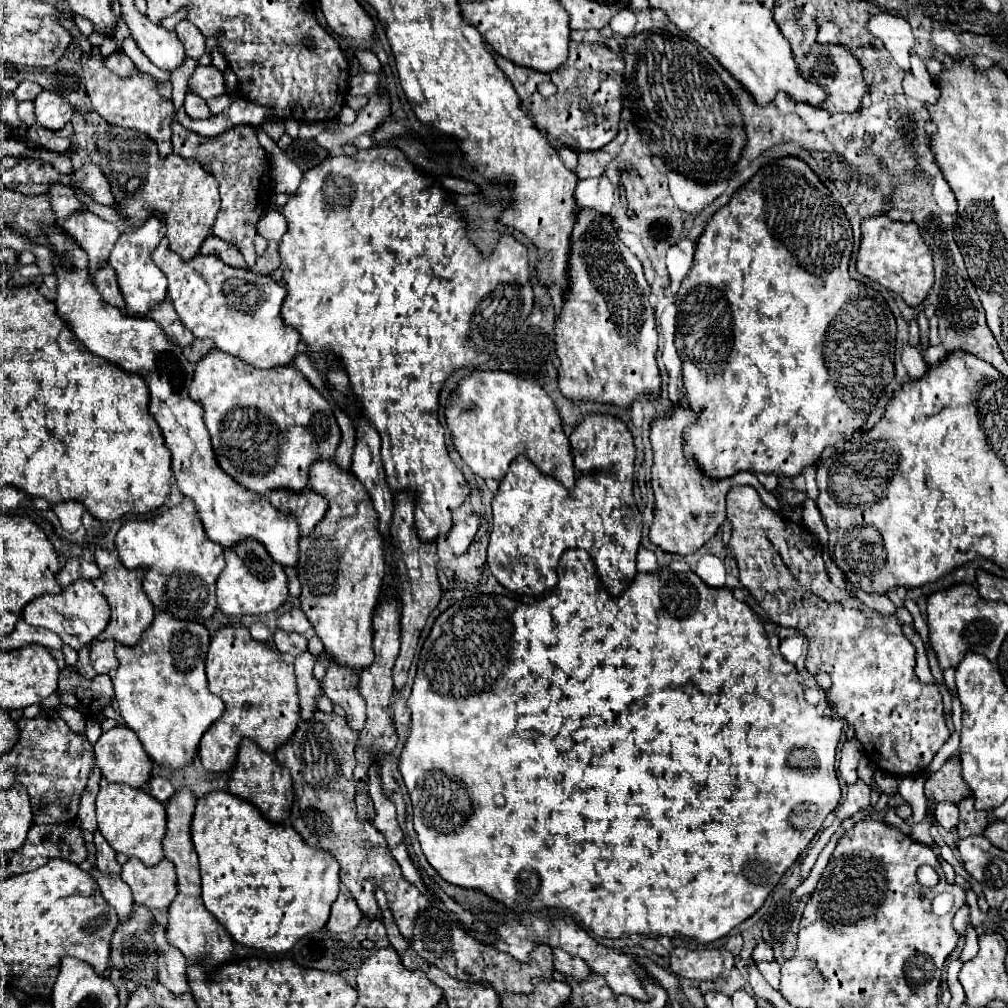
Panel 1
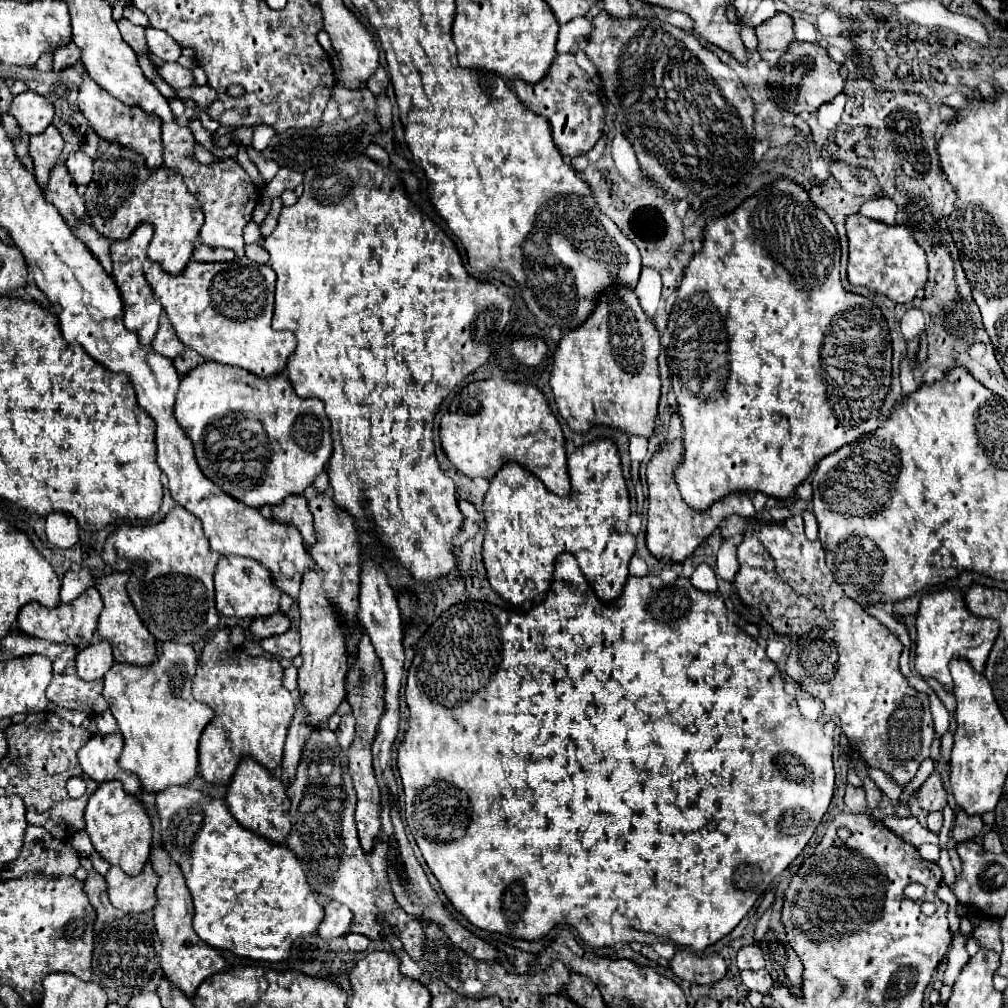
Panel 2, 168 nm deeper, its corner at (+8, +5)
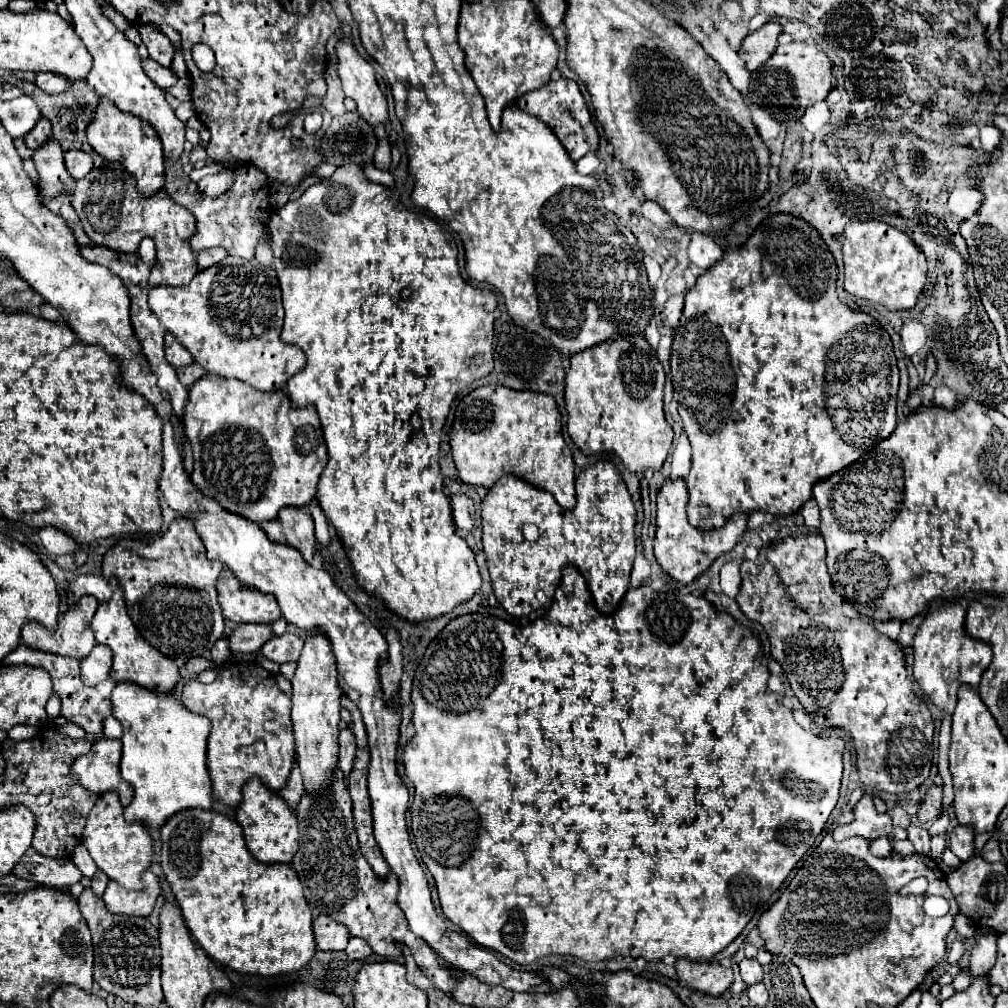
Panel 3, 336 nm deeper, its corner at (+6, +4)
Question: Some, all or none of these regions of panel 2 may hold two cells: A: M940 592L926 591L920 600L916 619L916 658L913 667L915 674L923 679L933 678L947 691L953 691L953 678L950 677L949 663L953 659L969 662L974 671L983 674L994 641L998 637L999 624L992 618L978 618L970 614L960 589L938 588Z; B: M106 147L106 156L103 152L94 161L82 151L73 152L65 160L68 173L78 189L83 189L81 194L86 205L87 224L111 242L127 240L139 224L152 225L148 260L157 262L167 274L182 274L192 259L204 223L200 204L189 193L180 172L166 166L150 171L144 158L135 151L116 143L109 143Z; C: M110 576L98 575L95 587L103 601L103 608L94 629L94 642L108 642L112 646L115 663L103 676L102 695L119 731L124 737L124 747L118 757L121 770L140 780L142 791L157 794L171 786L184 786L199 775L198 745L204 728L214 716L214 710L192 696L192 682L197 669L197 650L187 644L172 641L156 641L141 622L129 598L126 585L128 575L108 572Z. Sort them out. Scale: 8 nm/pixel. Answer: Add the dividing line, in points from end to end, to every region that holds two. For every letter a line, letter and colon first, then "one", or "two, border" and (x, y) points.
A: one
B: two, border (93, 161), (92, 178), (83, 189)
C: two, border (157, 641), (155, 644), (156, 658), (152, 664), (134, 665), (132, 663), (115, 662)

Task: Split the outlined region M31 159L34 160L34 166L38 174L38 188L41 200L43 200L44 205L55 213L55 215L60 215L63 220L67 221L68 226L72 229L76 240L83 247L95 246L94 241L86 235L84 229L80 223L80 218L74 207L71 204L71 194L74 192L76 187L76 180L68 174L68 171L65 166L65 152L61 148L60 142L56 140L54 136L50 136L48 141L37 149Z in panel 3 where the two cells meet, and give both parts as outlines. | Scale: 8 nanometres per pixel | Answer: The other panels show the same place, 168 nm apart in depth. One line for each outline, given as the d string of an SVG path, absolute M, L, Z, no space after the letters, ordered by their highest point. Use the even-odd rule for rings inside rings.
M54 136L37 149L31 159L38 174L38 188L41 200L58 198L62 194L72 194L76 180L68 174L65 166L65 152Z
M62 194L58 198L50 199L49 201L43 200L43 202L52 213L60 215L63 220L67 221L68 226L72 229L74 236L76 236L76 240L81 246L95 246L94 241L84 232L80 223L80 218L78 218L78 214L76 214L74 207L72 207L71 194Z

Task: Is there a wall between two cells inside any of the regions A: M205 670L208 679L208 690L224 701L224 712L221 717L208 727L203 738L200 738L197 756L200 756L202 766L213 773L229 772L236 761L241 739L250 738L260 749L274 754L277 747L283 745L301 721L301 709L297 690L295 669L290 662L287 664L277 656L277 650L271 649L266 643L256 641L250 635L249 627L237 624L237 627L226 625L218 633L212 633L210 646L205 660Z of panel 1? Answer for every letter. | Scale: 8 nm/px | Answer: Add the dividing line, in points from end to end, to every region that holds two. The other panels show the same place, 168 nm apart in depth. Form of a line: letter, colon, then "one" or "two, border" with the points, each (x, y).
A: one

